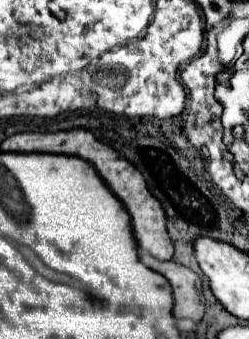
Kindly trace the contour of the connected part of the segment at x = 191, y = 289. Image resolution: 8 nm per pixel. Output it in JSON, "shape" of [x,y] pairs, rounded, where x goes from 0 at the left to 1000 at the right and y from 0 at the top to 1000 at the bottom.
{"shape":[[[566,740],[558,764],[566,764],[574,782],[590,782],[598,794],[647,805],[687,835],[695,882],[703,882],[695,929],[711,941],[751,935],[751,941],[775,941],[783,953],[799,953],[815,923],[823,923],[823,900],[815,900],[807,870],[791,858],[799,811],[783,799],[735,788],[735,782],[703,782],[695,770],[639,770],[639,764],[606,758],[582,740]]]}

